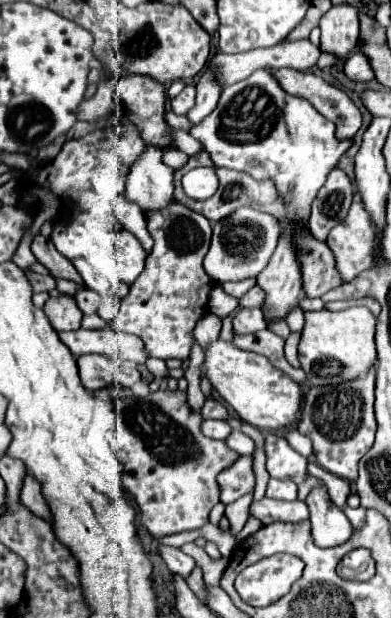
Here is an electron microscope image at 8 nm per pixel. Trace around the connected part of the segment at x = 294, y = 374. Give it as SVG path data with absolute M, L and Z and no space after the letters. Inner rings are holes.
M263 329L259 333L247 333L247 335L233 333L233 343L245 351L255 351L259 355L265 355L277 369L281 369L298 384L305 384L307 380L305 372L301 368L291 367L283 357L285 341L275 333L271 333L269 329Z

